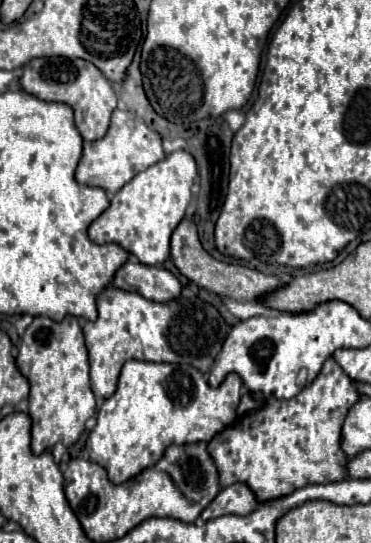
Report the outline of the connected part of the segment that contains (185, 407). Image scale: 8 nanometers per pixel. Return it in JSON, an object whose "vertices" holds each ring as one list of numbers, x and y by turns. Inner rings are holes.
{"vertices":[[126,361,120,371,120,377,118,377,116,393,112,397,104,399,104,403,98,409,98,423,88,435,86,451,94,463,98,463,106,469,108,479,112,483,124,483,124,481,136,477,146,467,154,465,162,457,162,453,168,445,210,441,210,437,214,437,222,429,226,429,226,425,230,421,234,421,234,417,236,417,240,389,242,389,242,379,236,373,230,373,224,379,224,383,214,389,206,383,204,375,190,365]]}

